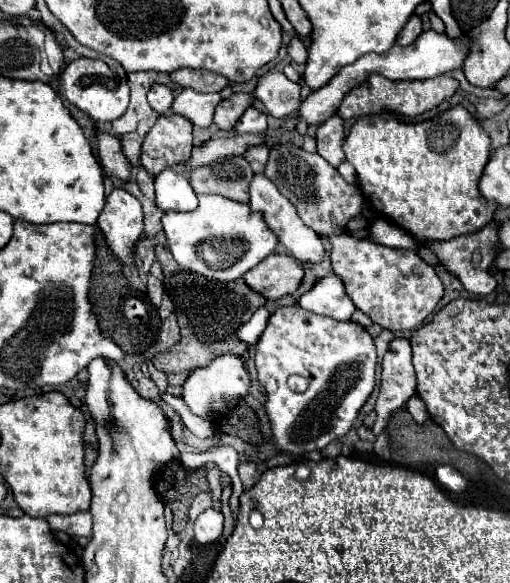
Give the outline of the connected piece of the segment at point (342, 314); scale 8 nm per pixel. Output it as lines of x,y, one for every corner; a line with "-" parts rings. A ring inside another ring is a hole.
329,272
325,278
317,280
317,284
299,298
299,306
309,312
343,322
349,320
355,312
355,304
347,296
345,284
335,272

